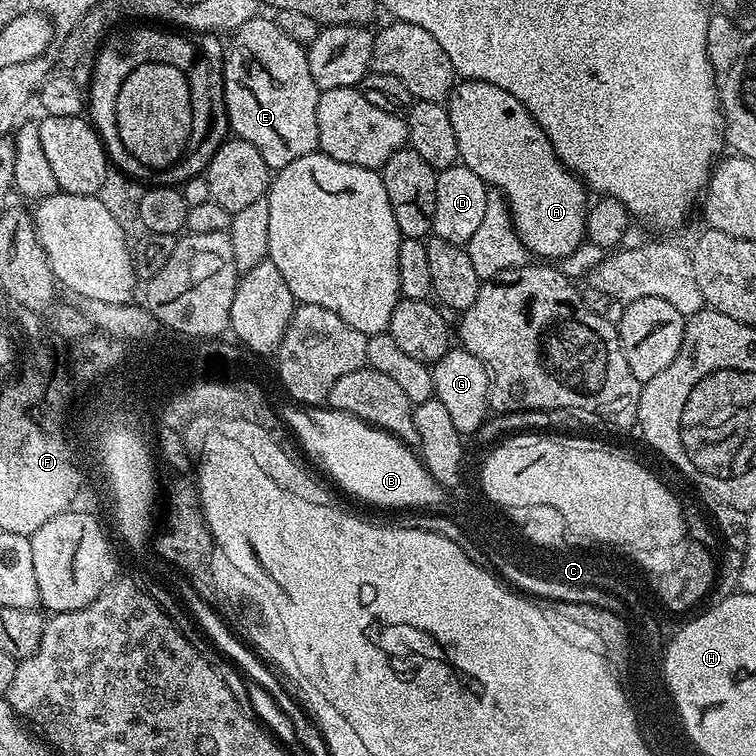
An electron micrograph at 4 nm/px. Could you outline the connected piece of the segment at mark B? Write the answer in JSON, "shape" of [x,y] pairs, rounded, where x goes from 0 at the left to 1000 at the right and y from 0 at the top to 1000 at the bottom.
{"shape":[[[381,534],[370,542],[374,560],[396,591],[406,602],[417,599],[430,622],[458,649],[484,664],[522,675],[574,669],[589,663],[590,652],[579,636],[566,626],[556,606],[522,577],[434,537]]]}

